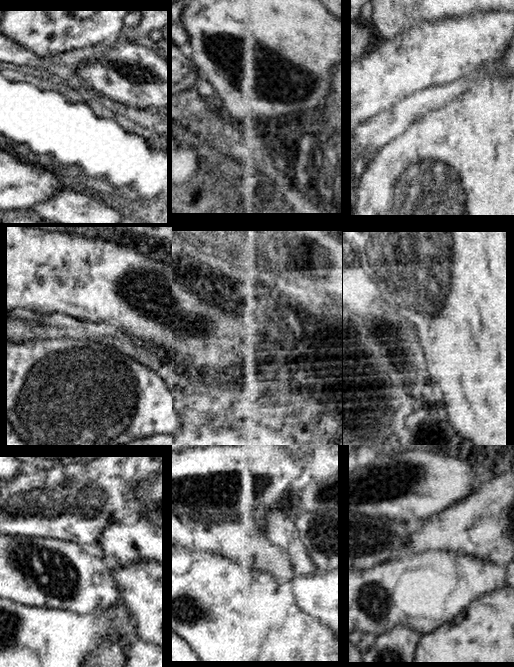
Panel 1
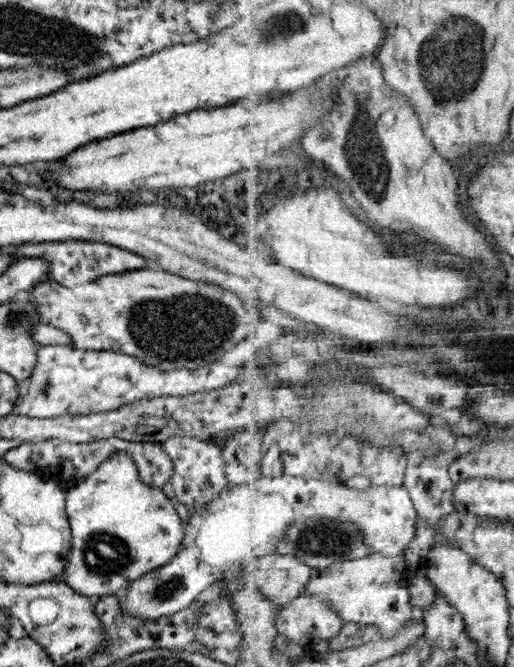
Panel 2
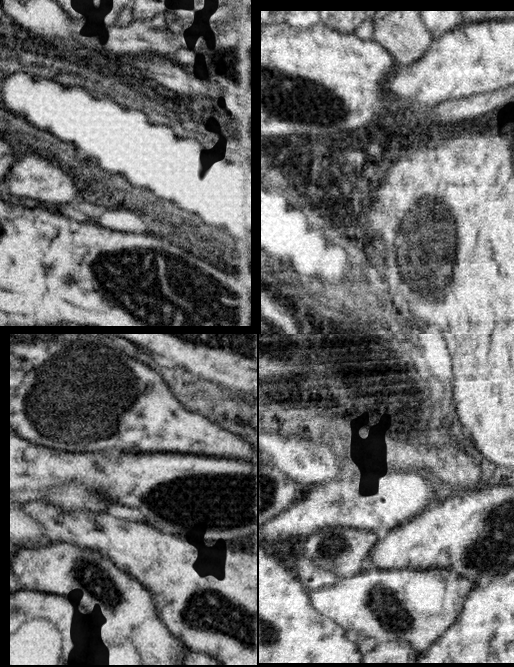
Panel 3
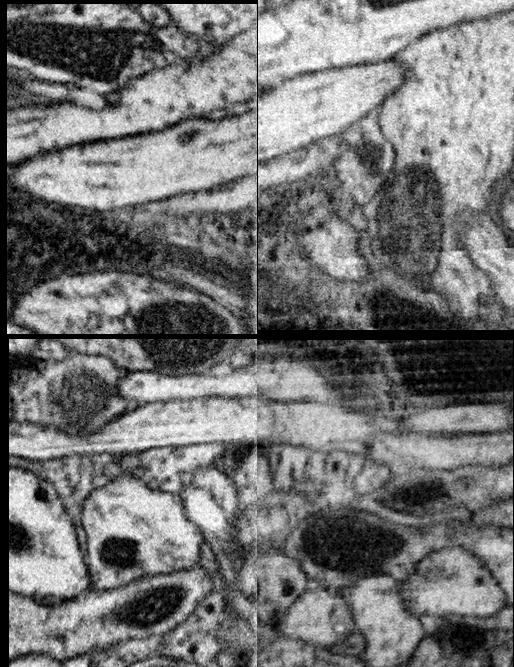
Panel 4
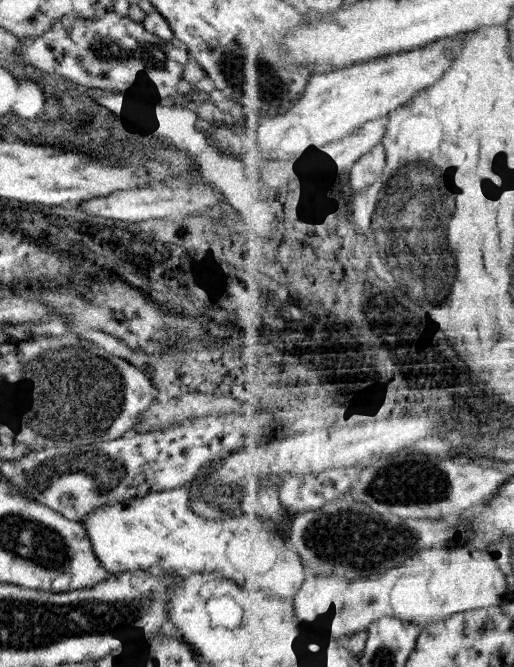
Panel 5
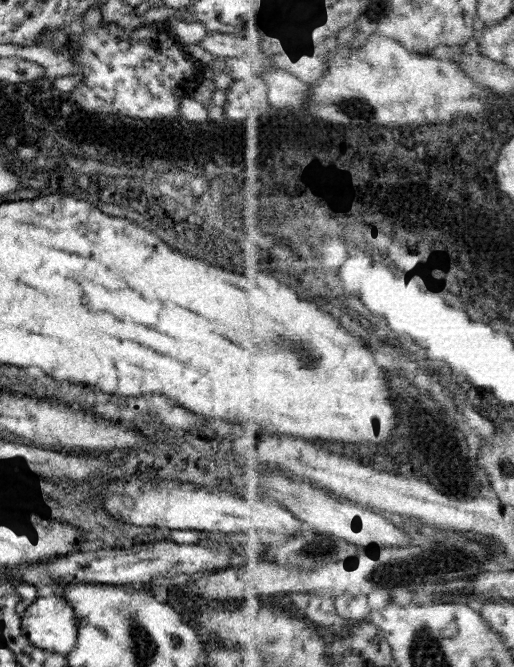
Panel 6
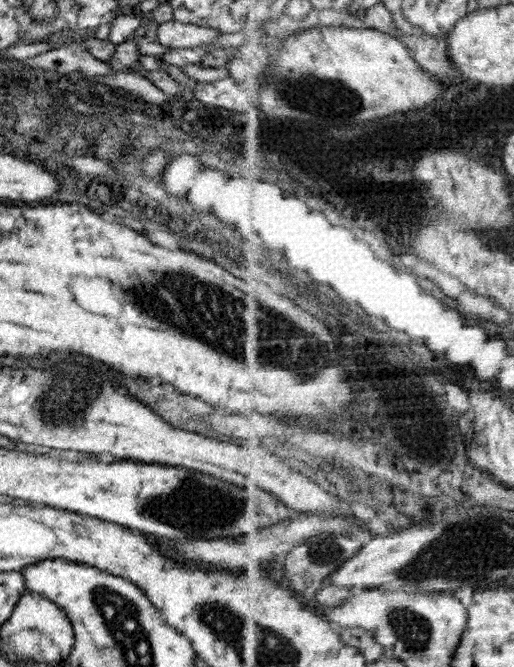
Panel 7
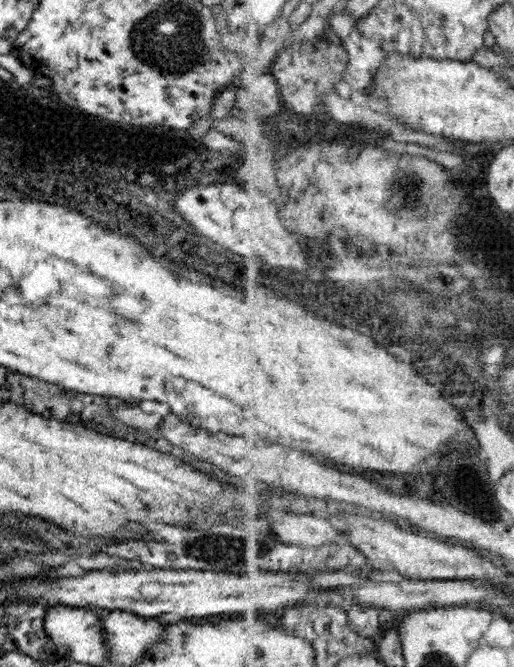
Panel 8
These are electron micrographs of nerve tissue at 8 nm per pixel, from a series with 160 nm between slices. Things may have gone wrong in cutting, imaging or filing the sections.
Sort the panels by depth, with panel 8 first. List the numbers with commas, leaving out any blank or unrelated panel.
8, 6, 7, 3, 1, 5, 4, 2

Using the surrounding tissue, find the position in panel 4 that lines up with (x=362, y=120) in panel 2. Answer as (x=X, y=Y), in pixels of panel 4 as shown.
(x=362, y=116)

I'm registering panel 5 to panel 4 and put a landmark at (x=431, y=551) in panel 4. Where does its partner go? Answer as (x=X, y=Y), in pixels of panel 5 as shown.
(x=433, y=545)

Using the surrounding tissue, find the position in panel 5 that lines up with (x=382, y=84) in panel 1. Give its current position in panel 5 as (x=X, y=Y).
(x=374, y=92)

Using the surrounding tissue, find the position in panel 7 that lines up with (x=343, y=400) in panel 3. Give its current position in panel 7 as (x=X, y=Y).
(x=341, y=405)

